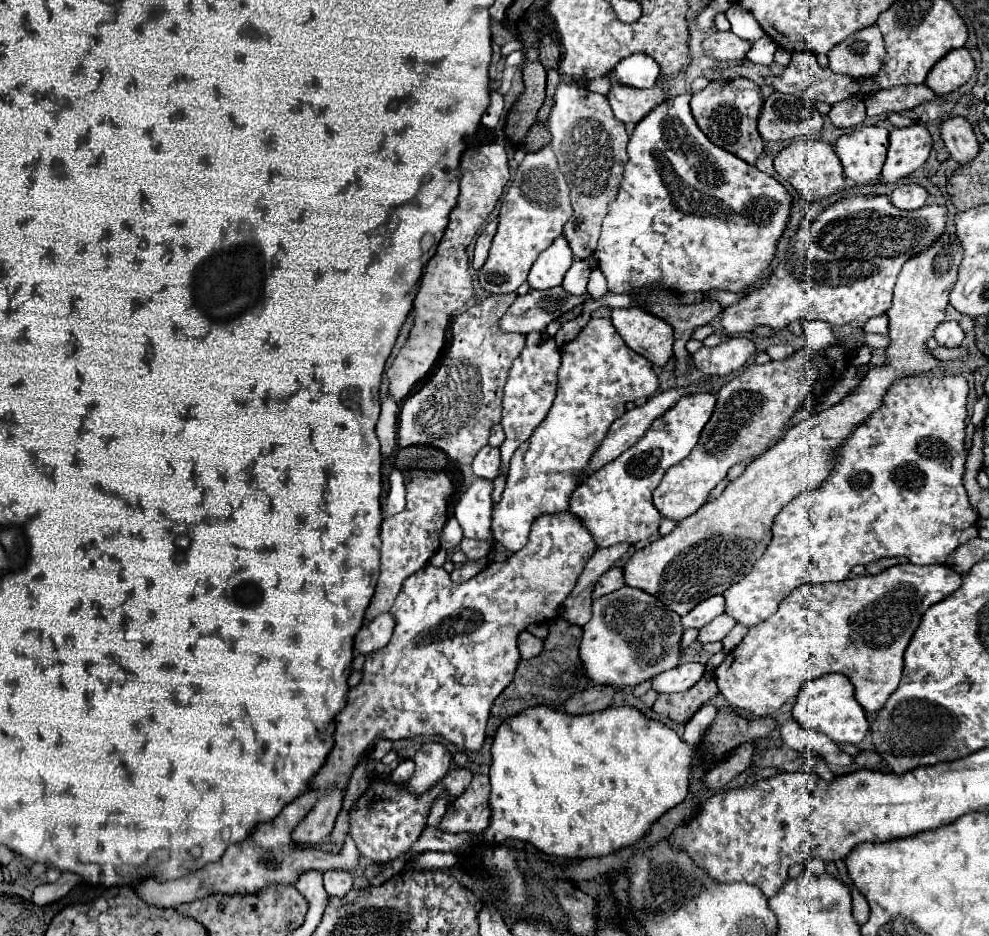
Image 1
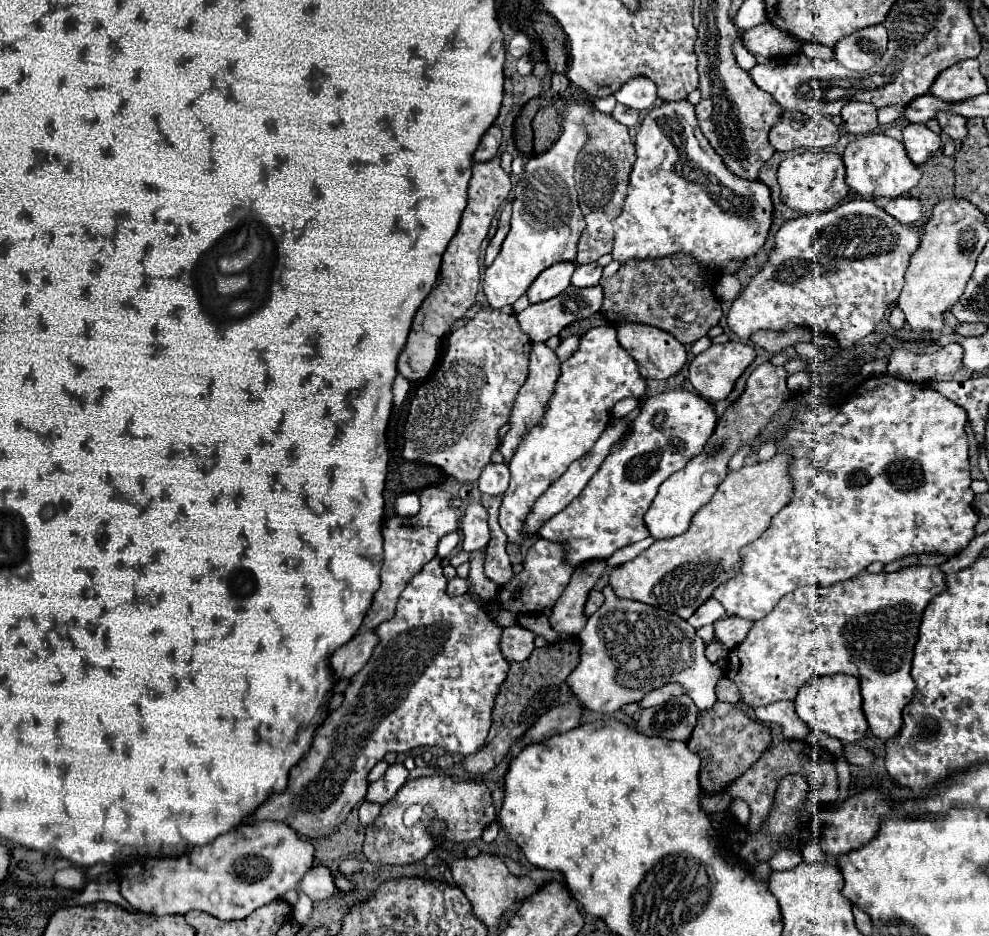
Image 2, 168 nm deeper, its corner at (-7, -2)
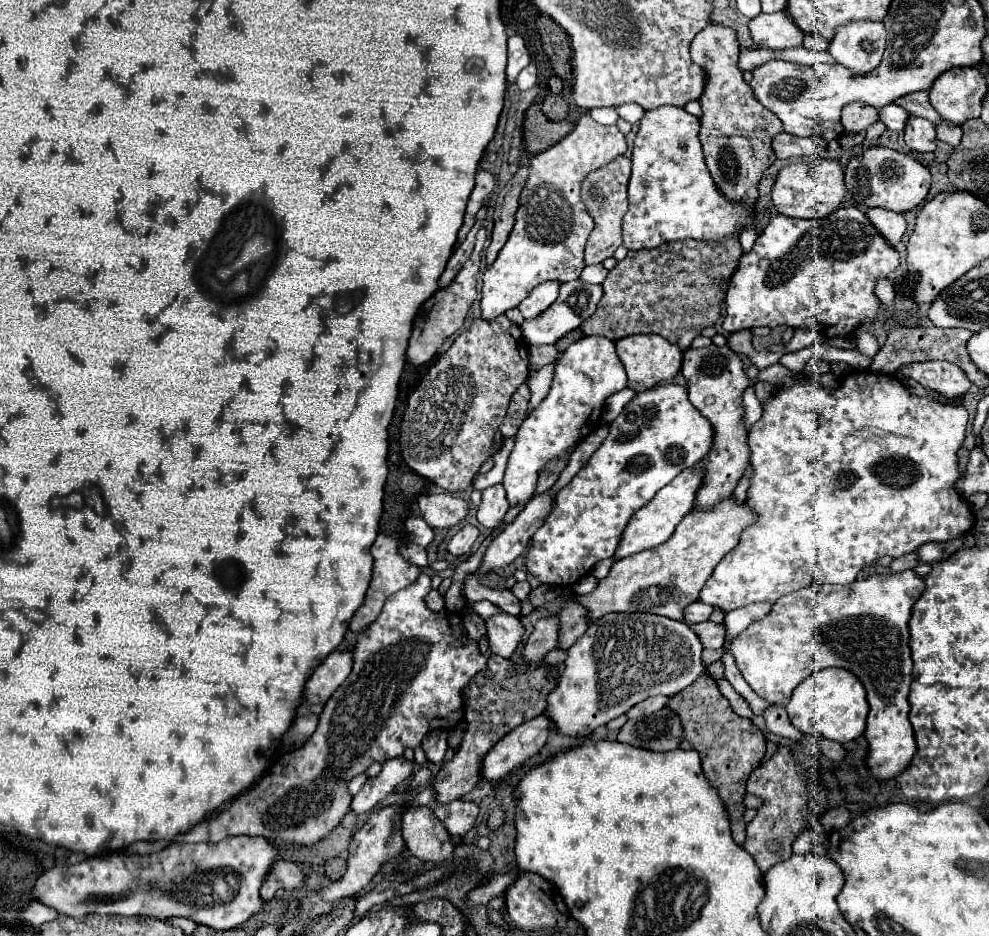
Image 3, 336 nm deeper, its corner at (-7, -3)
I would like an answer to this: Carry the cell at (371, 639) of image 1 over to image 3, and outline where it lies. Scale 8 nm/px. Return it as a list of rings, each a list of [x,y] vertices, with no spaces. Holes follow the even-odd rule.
[[[333,651],[325,657],[325,661],[313,671],[305,685],[305,697],[309,703],[325,703],[335,689],[347,679],[351,673],[353,651]]]

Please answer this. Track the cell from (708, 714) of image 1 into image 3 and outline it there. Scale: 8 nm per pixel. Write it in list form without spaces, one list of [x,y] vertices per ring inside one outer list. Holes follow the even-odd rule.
[[[611,613],[603,619],[591,621],[585,635],[569,647],[565,659],[565,671],[559,679],[557,689],[547,697],[547,713],[555,721],[561,733],[565,735],[589,735],[595,727],[607,725],[611,719],[627,713],[633,705],[641,703],[653,695],[677,695],[685,691],[705,673],[705,665],[701,661],[701,641],[689,629],[689,625],[681,621],[673,621],[669,617],[659,617],[653,613]]]

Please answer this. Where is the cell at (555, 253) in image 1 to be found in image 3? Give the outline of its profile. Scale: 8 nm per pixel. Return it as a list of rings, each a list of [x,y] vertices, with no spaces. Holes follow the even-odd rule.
[[[541,283],[539,287],[535,287],[535,291],[531,291],[531,295],[527,295],[519,303],[523,317],[531,319],[531,317],[537,317],[539,313],[543,313],[557,299],[559,285],[561,283]]]

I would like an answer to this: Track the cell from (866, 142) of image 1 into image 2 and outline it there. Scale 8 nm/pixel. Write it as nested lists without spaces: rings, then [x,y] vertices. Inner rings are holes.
[[[869,134],[849,142],[843,152],[843,162],[847,168],[845,182],[863,198],[897,198],[921,180],[921,170],[909,160],[905,146],[887,134]]]

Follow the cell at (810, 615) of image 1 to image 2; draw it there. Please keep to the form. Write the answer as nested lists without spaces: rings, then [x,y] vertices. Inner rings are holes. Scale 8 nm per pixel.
[[[911,566],[897,572],[863,572],[851,580],[817,588],[803,586],[785,594],[785,598],[761,620],[757,620],[747,634],[745,642],[729,652],[725,676],[739,686],[743,704],[759,708],[777,700],[795,700],[797,690],[815,676],[827,674],[851,674],[861,682],[863,710],[869,722],[869,730],[875,738],[895,738],[903,726],[903,708],[913,698],[915,682],[909,674],[913,646],[919,636],[921,614],[929,600],[945,590],[945,576],[937,566]]]

